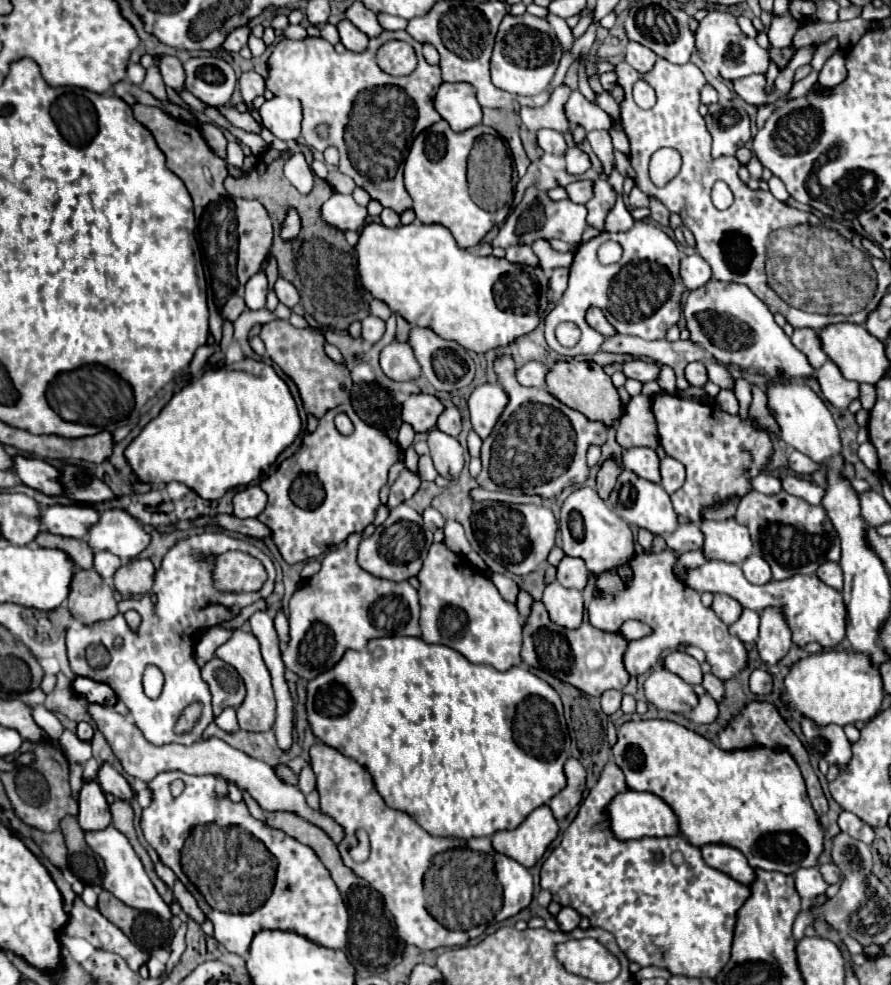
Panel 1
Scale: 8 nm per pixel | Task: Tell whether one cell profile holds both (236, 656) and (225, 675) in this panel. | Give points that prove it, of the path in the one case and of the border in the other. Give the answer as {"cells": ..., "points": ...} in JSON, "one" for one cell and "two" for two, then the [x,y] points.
{"cells":"two","points":[[215,657],[235,668],[245,683],[245,699],[236,709]]}

